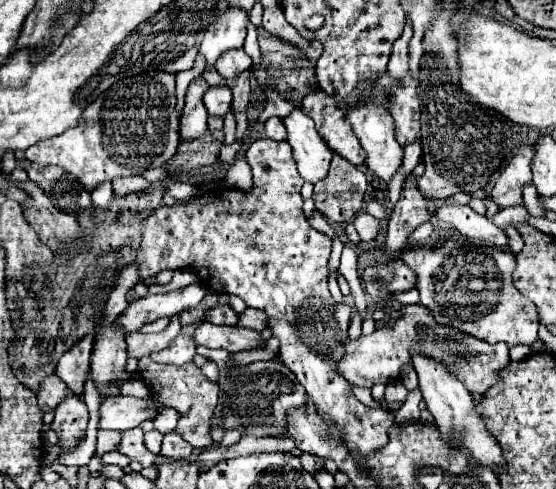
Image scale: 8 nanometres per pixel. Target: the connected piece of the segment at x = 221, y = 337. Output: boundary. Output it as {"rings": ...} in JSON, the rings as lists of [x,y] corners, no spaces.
{"rings":[[[203,321],[201,325],[197,325],[197,329],[193,331],[193,341],[195,345],[203,345],[203,347],[223,347],[227,351],[241,351],[241,349],[251,349],[251,347],[263,347],[265,341],[259,339],[259,333],[249,331],[249,329],[241,329],[237,331],[237,327],[227,327],[227,325],[215,325],[209,321]]]}

